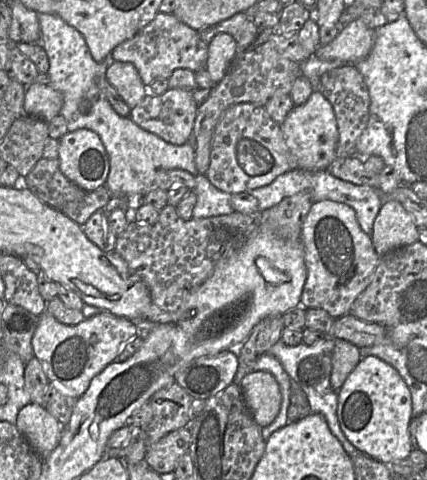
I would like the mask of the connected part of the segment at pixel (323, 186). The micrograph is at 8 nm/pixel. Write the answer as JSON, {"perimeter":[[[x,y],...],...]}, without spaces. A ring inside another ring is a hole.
{"perimeter":[[[295,169],[279,175],[272,183],[250,191],[259,201],[260,211],[265,211],[278,204],[284,198],[293,196],[299,192],[308,192],[313,201],[332,200],[345,203],[355,210],[357,221],[361,229],[371,236],[374,221],[383,204],[382,195],[375,188],[366,185],[357,185],[352,182],[337,178],[327,170],[325,171],[307,171],[303,169]]]}

